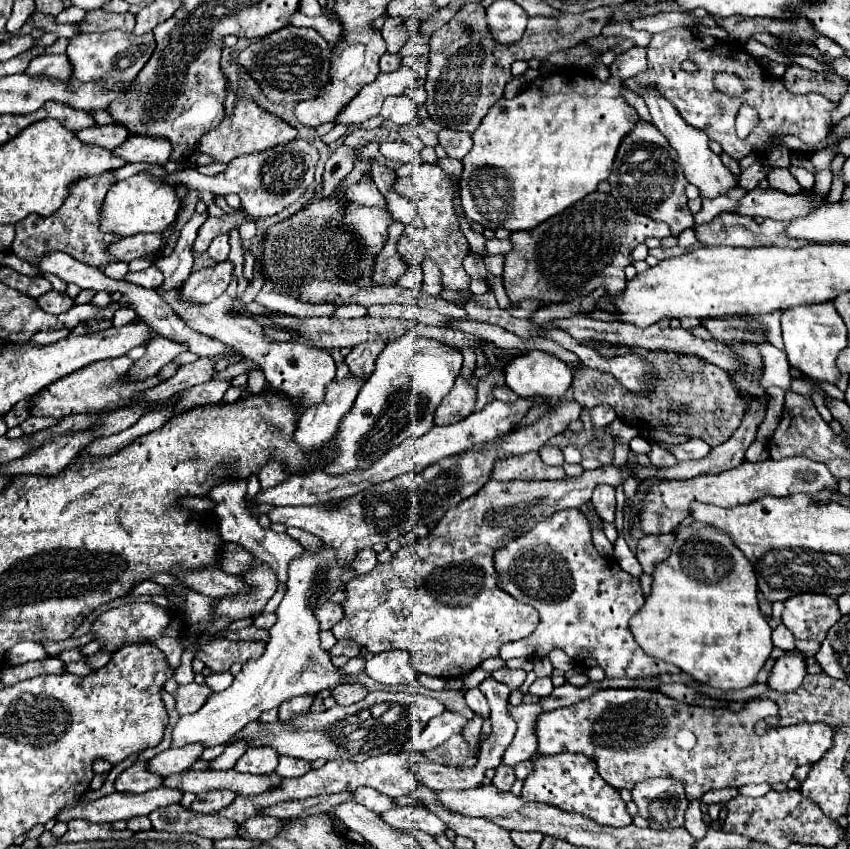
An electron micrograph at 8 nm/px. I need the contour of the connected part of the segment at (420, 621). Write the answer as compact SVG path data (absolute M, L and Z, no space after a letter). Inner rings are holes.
M759 397L749 403L749 411L739 425L739 429L719 447L715 447L705 459L699 461L679 461L677 467L655 467L655 465L607 465L595 471L585 471L581 477L565 477L561 481L487 481L475 495L463 499L459 505L449 507L443 519L429 531L427 537L415 539L411 545L401 547L393 555L389 563L377 563L373 571L367 575L357 575L345 585L345 601L341 607L345 609L345 617L331 629L335 639L349 639L357 643L361 649L373 655L389 649L405 649L411 655L411 661L419 673L433 675L433 677L463 677L475 667L481 665L483 659L497 657L499 647L509 641L523 639L531 635L539 623L539 613L521 601L515 601L511 595L501 591L495 581L495 567L493 567L493 553L495 549L503 547L507 541L515 539L517 535L529 531L535 523L547 519L549 515L573 509L589 503L595 485L609 483L609 485L623 485L627 479L691 479L705 473L721 473L727 469L737 467L745 461L747 447L755 441L755 431L765 417L765 405L769 397Z

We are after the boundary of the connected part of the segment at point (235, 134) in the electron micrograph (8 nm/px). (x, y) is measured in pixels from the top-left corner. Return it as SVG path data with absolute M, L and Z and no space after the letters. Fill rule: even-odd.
M239 99L235 103L233 115L225 117L219 127L215 127L207 135L203 135L197 149L201 153L207 153L209 157L213 157L213 161L231 163L231 159L235 159L235 157L253 155L253 153L259 153L259 151L267 151L267 149L271 149L275 145L293 141L295 137L297 137L297 129L295 127L291 127L289 123L281 121L279 117L263 111L261 107L255 105L253 99Z

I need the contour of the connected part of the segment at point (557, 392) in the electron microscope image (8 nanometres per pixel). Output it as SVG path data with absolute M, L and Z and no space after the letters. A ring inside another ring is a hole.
M529 351L515 357L505 367L507 387L519 397L545 397L547 401L561 401L571 387L573 373L557 357L545 351Z

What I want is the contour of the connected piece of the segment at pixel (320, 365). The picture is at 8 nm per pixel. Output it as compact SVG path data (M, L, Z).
M167 293L165 301L171 305L171 309L195 331L209 335L213 339L219 339L227 345L231 345L233 349L239 351L239 355L243 355L245 359L253 361L255 365L259 365L265 373L265 379L279 391L295 397L303 407L311 407L315 403L323 403L325 399L325 387L327 383L335 377L335 363L331 359L331 351L329 349L313 349L309 345L303 343L279 343L279 341L271 341L265 333L263 327L259 323L255 323L251 317L245 315L235 315L233 309L233 299L223 293L221 297L217 297L213 303L209 305L191 305L191 303L183 303L179 301L179 295Z

